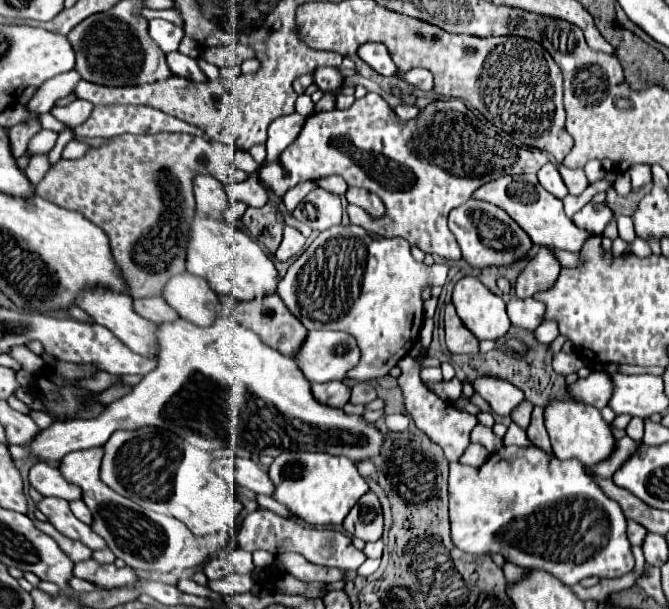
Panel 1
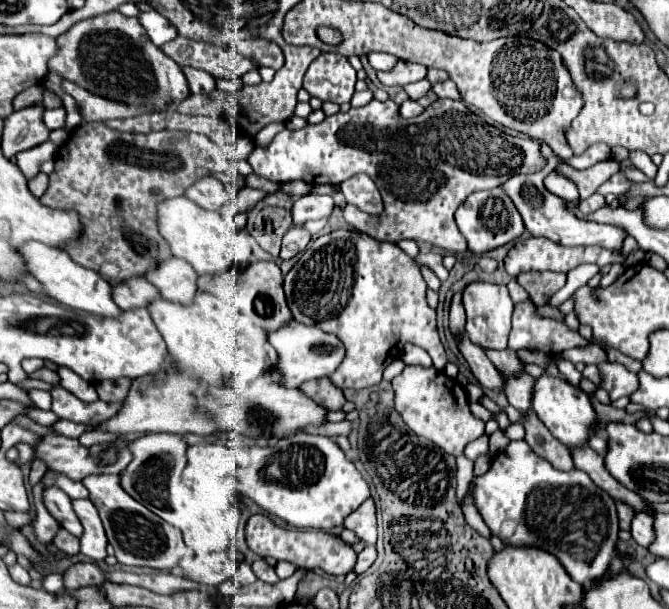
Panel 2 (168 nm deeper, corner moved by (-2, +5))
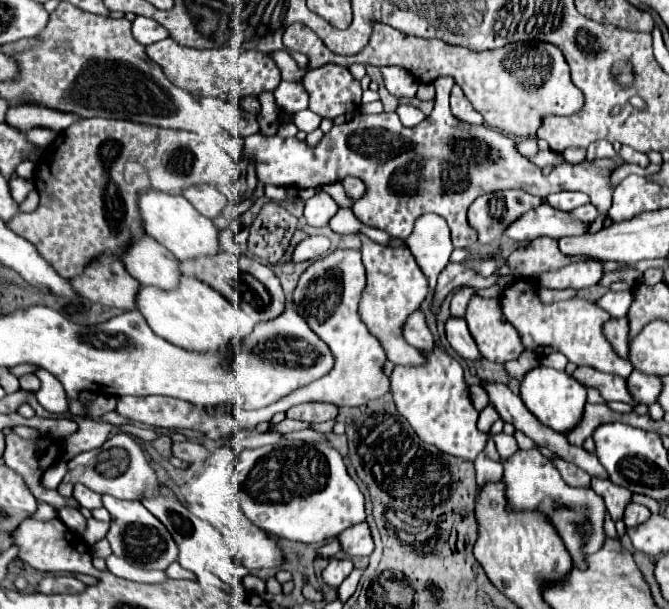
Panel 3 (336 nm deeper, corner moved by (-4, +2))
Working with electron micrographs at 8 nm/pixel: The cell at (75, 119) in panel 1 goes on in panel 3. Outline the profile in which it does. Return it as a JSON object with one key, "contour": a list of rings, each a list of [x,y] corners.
{"contour":[[[31,129],[27,133],[29,141],[33,141],[33,145],[41,145],[41,147],[47,147],[51,145],[51,141],[57,137],[55,131],[49,131],[49,129]]]}

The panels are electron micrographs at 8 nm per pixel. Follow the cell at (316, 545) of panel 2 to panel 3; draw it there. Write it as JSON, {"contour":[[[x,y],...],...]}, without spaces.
{"contour":[[[331,559],[329,565],[323,569],[321,579],[329,585],[329,587],[339,587],[353,571],[353,563],[351,559]]]}

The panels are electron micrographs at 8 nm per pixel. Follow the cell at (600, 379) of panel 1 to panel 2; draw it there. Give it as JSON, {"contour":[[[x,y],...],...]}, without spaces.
{"contour":[[[603,362],[599,364],[599,376],[601,376],[601,388],[609,394],[611,402],[621,398],[621,396],[629,396],[637,390],[637,374],[629,372],[625,366],[621,364],[613,364],[613,362]]]}

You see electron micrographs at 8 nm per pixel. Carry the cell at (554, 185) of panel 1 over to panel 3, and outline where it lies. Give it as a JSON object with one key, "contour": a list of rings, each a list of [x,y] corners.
{"contour":[[[561,191],[561,193],[553,193],[547,197],[547,203],[553,205],[555,209],[561,211],[573,211],[581,205],[589,203],[589,197],[585,197],[585,193],[573,193],[573,191]]]}

